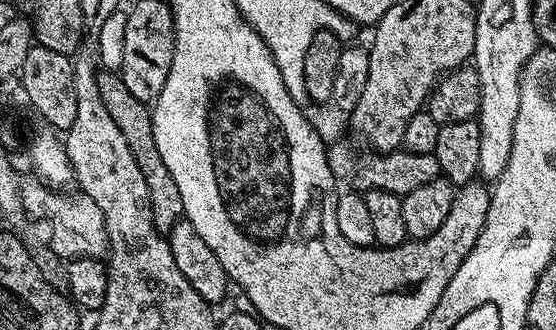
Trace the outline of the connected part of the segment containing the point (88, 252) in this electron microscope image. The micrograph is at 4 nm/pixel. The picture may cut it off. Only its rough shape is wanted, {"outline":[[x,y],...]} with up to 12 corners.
{"outline":[[20,184],[21,210],[45,223],[61,261],[108,252],[91,197]]}

